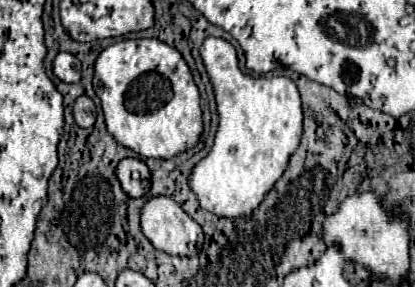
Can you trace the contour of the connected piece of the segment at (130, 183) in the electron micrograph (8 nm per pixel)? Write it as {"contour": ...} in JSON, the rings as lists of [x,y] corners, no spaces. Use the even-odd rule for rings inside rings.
{"contour":[[[125,158],[119,162],[117,166],[117,176],[121,178],[121,186],[123,190],[131,196],[131,198],[141,198],[149,192],[149,168],[143,160],[139,158]]]}

